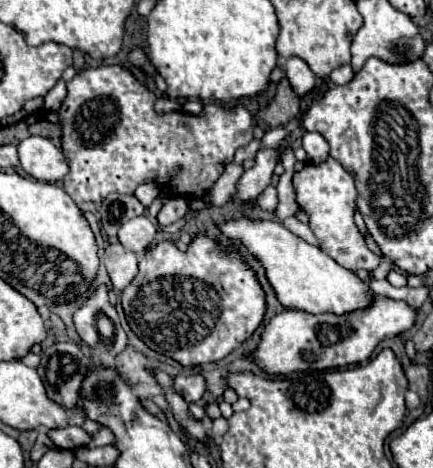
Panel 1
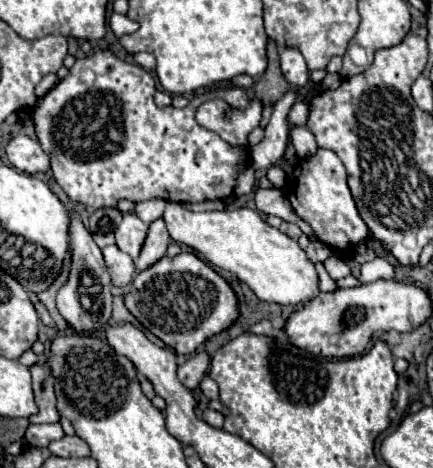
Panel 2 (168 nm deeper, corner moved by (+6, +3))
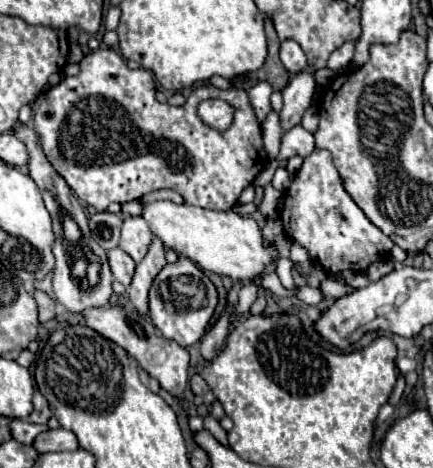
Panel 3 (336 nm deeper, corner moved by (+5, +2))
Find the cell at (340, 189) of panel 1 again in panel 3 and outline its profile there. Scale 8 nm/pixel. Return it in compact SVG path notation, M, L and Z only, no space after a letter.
M315 149L305 157L301 169L297 171L291 187L283 197L279 219L291 241L307 249L309 257L325 269L327 279L339 283L345 283L343 277L337 279L339 273L347 269L365 273L371 263L383 261L395 245L391 237L375 227L357 207L357 203L347 195L327 149Z

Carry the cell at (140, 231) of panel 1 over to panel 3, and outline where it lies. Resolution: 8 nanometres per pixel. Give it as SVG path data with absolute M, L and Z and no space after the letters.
M127 217L123 221L119 247L125 253L129 253L135 263L139 263L147 255L151 239L153 239L153 235L149 233L149 227L145 225L143 217Z

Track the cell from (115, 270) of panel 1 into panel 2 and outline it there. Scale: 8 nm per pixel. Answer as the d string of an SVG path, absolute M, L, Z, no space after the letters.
M116 244L102 248L102 254L104 254L106 266L108 266L112 284L114 286L120 286L120 288L128 286L132 282L132 276L136 274L134 260L126 252L122 252Z

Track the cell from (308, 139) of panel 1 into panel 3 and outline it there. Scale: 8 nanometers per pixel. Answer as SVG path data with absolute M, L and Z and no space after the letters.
M295 125L293 129L289 129L289 131L281 137L279 159L287 161L287 159L291 159L293 155L307 157L313 149L315 149L313 135L311 135L309 131L305 131L301 125Z

